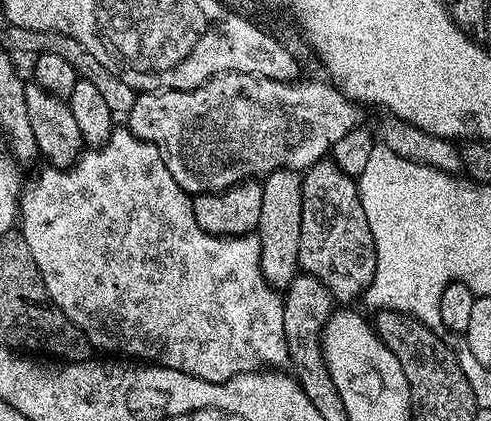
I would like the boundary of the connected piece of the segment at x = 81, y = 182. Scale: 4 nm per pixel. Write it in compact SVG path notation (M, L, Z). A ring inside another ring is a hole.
M118 127L111 133L110 138L97 147L90 147L83 152L69 168L45 167L30 182L25 182L24 190L20 195L20 232L24 235L24 239L28 243L28 247L32 250L32 259L36 259L36 267L40 271L40 275L44 279L44 287L48 291L48 295L60 307L60 311L64 311L64 315L68 315L68 319L72 319L72 323L76 323L76 327L80 327L84 331L84 335L90 340L91 346L95 350L103 349L106 355L121 355L126 359L137 359L142 363L151 365L163 365L169 369L176 371L184 371L193 377L199 377L205 381L227 381L232 379L238 373L253 373L263 367L282 367L290 360L288 355L288 347L284 339L284 307L282 306L283 294L279 290L273 289L271 285L264 279L264 275L260 271L260 239L256 235L247 235L244 237L217 237L200 227L200 223L196 223L196 215L194 214L194 202L191 194L186 193L180 187L180 183L176 183L176 179L172 179L172 171L168 171L168 167L164 163L164 159L160 155L160 151L156 146L148 141L142 141L137 135L131 133L129 128Z

